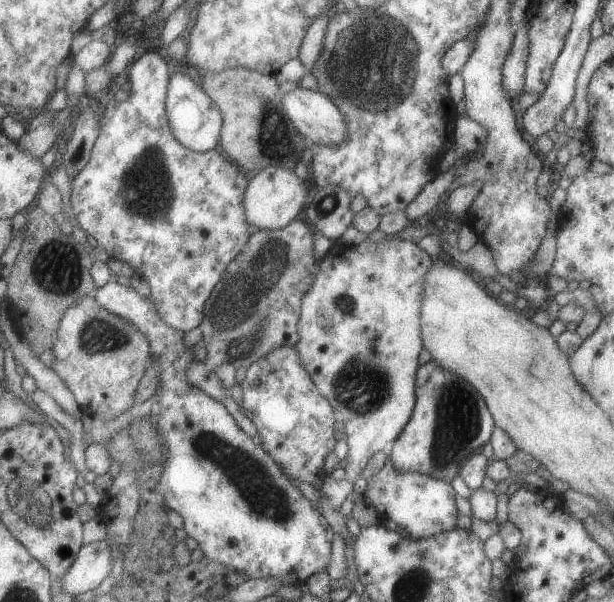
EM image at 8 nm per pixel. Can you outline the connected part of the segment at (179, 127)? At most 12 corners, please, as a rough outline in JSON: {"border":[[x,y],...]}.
{"border":[[189,69],[172,73],[168,115],[186,147],[219,146],[220,106]]}

